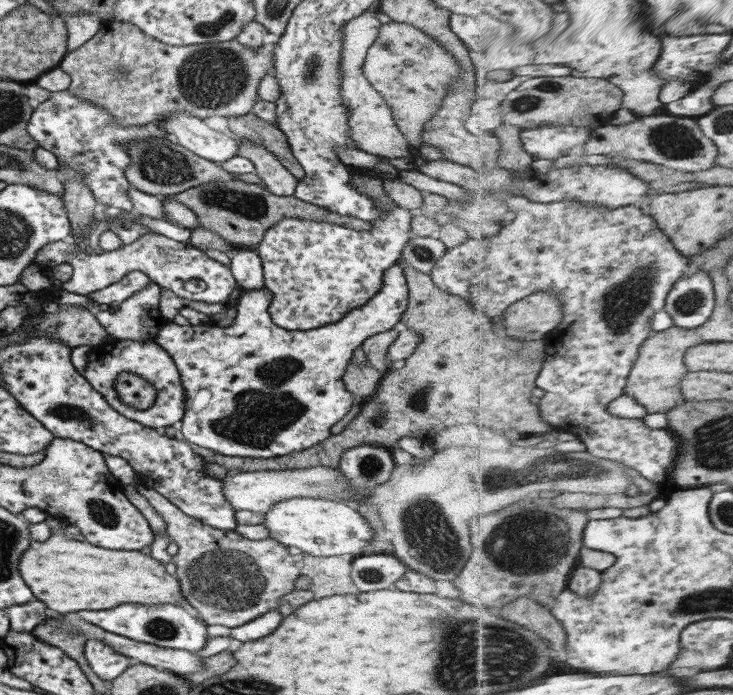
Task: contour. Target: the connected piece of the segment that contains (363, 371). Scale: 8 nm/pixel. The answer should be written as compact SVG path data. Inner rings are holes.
M349 360L342 376L342 382L355 398L366 399L375 393L382 375L382 372L368 365L357 365Z

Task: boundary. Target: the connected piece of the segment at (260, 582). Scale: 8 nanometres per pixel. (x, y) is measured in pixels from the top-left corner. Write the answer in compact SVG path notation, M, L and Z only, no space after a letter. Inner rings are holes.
M141 489L140 495L163 518L166 534L177 545L177 552L170 561L175 565L179 592L199 616L199 623L235 629L269 610L275 610L279 597L295 590L293 582L303 566L301 552L292 551L273 538L249 540L235 531L207 526L183 514L155 489Z

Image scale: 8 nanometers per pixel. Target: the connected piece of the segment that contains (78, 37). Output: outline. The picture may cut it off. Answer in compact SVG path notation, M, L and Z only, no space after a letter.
M67 13L59 14L67 28L67 51L75 50L87 42L99 28L101 20L93 13Z

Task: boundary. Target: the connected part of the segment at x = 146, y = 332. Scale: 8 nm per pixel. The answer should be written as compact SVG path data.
M149 280L143 290L118 303L117 311L97 310L93 317L115 341L154 341L159 328L169 321L159 312L159 291L161 287Z

